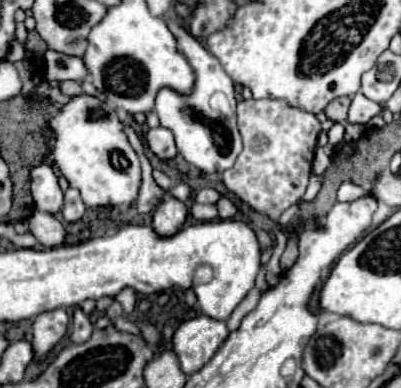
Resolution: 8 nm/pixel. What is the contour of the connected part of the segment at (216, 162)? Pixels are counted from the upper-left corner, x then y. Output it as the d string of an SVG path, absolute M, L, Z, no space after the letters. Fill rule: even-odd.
M173 18L167 20L169 30L177 40L177 50L187 58L189 66L193 68L195 82L189 94L173 92L173 88L161 88L155 96L155 112L161 120L161 126L169 128L175 136L179 154L205 174L223 172L233 166L235 158L241 152L241 136L237 132L237 98L235 98L235 84L221 68L219 60L197 42L197 38L183 28Z

